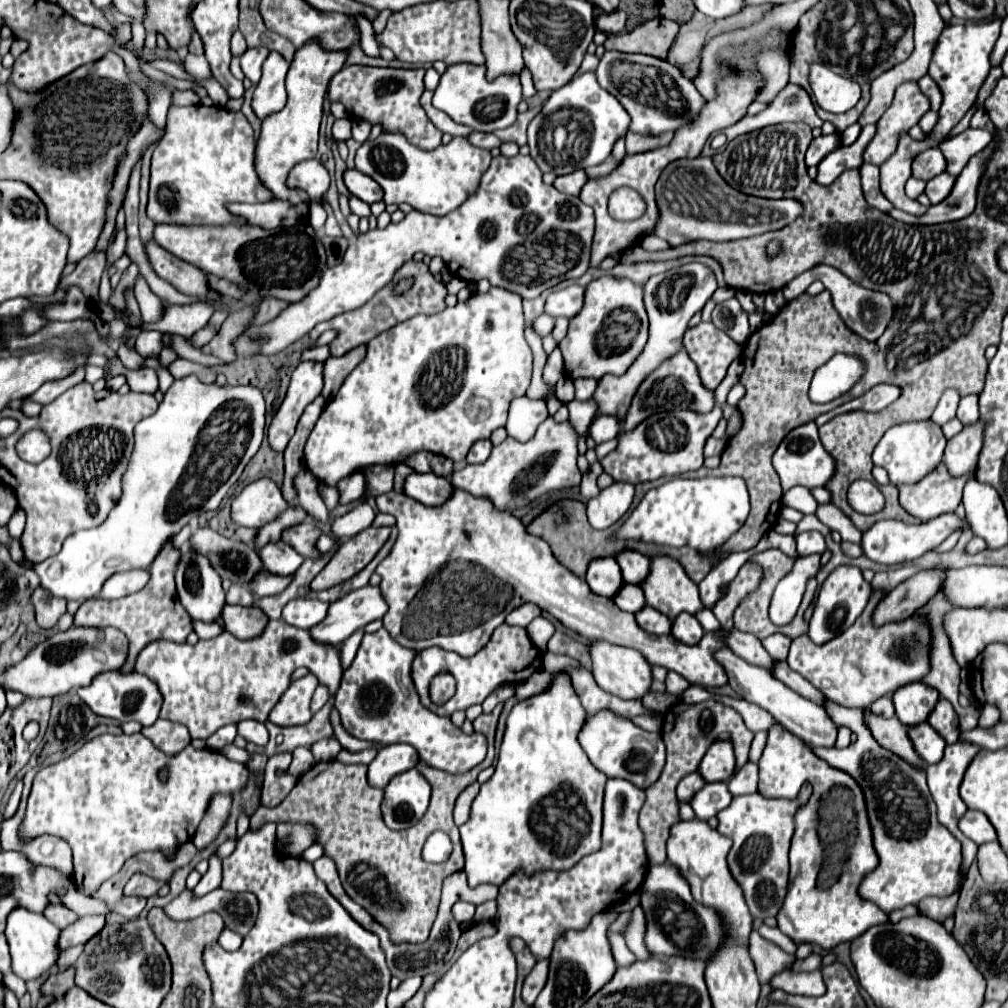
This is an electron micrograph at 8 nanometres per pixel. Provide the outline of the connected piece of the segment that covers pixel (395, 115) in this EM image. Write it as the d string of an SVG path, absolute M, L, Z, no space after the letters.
M347 65L343 67L329 85L329 103L341 103L345 107L345 111L351 115L351 119L363 119L369 121L371 125L381 125L385 133L403 133L405 139L425 151L431 151L435 147L441 145L441 137L443 133L429 121L429 117L425 115L423 107L419 105L419 97L425 91L423 87L423 75L425 69L395 69L395 67L369 67L369 65Z

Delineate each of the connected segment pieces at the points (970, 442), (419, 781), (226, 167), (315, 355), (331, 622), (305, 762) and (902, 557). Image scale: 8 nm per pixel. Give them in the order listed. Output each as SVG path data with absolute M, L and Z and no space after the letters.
M983 423L965 427L961 433L957 433L953 439L947 441L943 463L947 471L955 477L963 477L967 473L973 473L977 467L977 457L983 447Z
M417 769L395 775L385 787L385 799L381 805L385 825L395 831L413 827L425 815L429 797L431 785Z
M171 105L167 113L165 135L153 151L151 159L151 189L147 215L155 223L179 223L179 225L247 225L243 217L235 217L227 211L227 203L263 203L271 199L271 191L259 183L255 175L255 137L247 117L225 107L177 107Z
M329 345L311 348L304 351L301 356L301 361L313 360L324 362L330 357Z
M367 585L331 603L327 619L323 619L319 627L311 627L309 631L313 639L319 639L319 643L341 645L343 639L351 637L357 629L365 627L375 619L381 619L385 611L387 603L383 601L379 587Z
M299 747L299 749L293 751L293 763L291 763L289 771L291 771L291 775L299 777L299 775L303 775L313 763L315 763L315 759L313 759L311 751L305 749L305 747Z
M955 513L939 515L939 517L935 517L927 523L919 523L919 525L905 525L903 521L877 521L869 531L863 533L861 547L863 547L865 557L869 557L871 561L881 563L881 565L897 565L897 563L913 561L913 559L925 555L927 551L933 551L961 525L965 525L965 523Z

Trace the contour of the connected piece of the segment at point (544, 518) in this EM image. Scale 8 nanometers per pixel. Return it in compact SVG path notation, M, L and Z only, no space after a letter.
M559 501L553 507L549 507L543 515L539 515L527 531L531 535L537 535L545 539L555 555L555 559L567 567L571 573L575 571L587 571L591 559L601 559L613 555L613 551L619 547L617 543L607 543L605 531L597 531L589 525L587 515L585 515L585 505L579 501Z

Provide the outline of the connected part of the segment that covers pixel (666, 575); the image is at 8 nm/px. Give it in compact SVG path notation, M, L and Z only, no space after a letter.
M671 557L651 559L651 573L641 583L641 587L645 591L647 605L661 611L671 621L683 611L691 615L703 611L697 585Z

